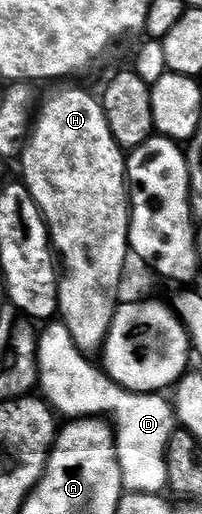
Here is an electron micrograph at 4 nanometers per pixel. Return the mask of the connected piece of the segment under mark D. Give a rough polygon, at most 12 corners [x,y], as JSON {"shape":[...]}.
{"shape":[[40,335],[39,390],[58,415],[109,416],[126,491],[161,494],[175,410],[133,394],[75,344]]}

